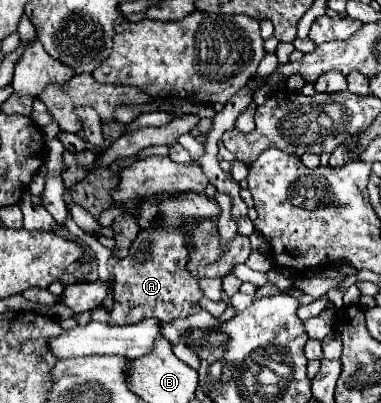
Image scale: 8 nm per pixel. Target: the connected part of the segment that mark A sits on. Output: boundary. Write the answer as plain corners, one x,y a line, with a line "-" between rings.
181,194
181,200
169,196
159,196
159,226
139,232
133,242
131,254
125,260
119,260
113,268
113,294
115,304
111,312
111,324
135,324
145,318
159,318
171,322
177,318
193,316
201,310
199,302
205,296
199,288
199,282
193,280
187,272
187,248
183,226
205,216
219,216
219,204
209,200
203,194

